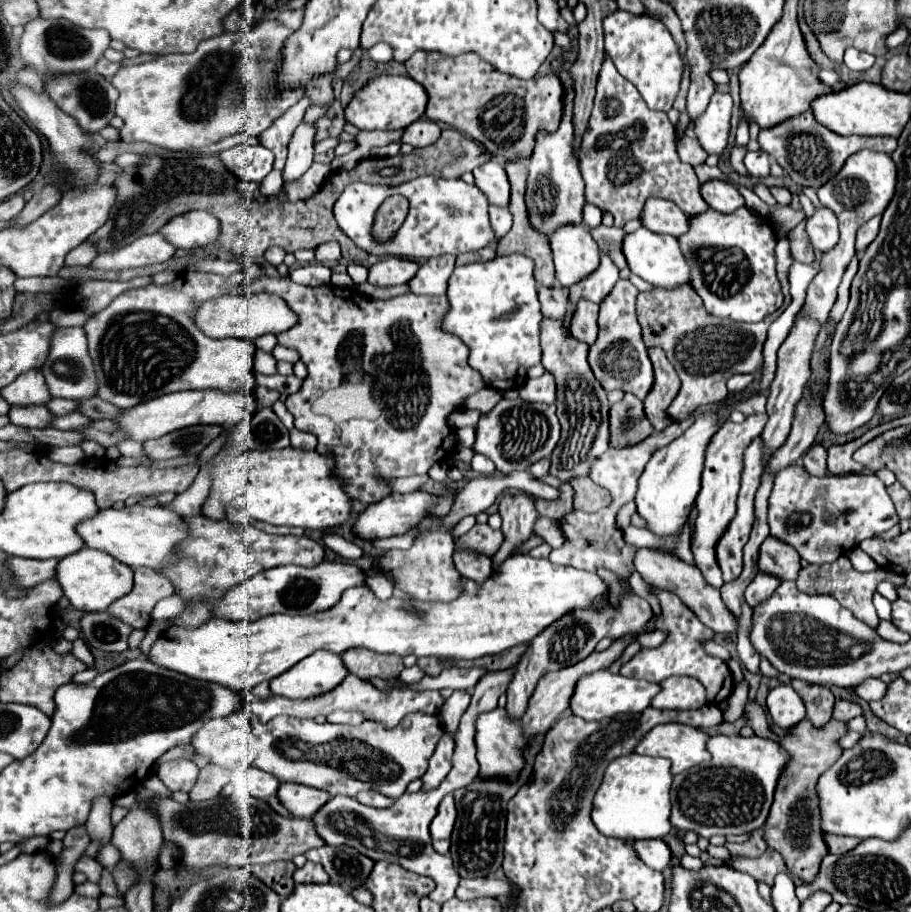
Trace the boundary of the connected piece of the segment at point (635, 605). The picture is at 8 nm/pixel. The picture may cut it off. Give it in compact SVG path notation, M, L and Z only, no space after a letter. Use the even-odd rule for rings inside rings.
M629 595L621 599L619 609L613 609L609 605L609 607L601 607L601 611L573 611L573 615L565 615L565 619L557 619L557 623L551 623L541 635L537 635L537 639L531 641L529 649L517 663L513 681L507 687L507 705L505 705L507 713L513 719L521 719L521 715L527 709L529 697L533 695L537 687L537 681L545 673L559 671L563 667L571 667L577 661L585 659L603 637L617 639L617 635L625 635L625 631L637 631L637 627L641 627L641 623L645 623L649 615L653 615L651 605L637 595Z

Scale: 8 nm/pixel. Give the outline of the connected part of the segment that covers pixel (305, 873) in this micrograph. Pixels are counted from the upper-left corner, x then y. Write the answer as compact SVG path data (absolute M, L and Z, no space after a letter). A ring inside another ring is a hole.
M307 861L301 869L295 871L293 879L295 879L295 883L327 883L329 875L325 873L325 869L319 863Z

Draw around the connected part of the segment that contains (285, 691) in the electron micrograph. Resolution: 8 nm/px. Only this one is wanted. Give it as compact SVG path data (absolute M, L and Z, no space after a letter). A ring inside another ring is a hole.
M315 651L309 659L303 659L277 679L271 679L269 689L271 693L285 695L287 699L307 699L331 691L341 683L341 679L345 679L345 675L347 671L339 655Z

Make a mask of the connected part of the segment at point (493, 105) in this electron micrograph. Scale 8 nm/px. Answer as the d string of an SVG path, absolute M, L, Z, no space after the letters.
M417 51L417 55L405 61L405 69L407 75L419 81L429 93L427 119L443 121L471 135L489 153L501 155L505 161L517 159L517 155L529 157L533 135L537 135L541 127L557 127L557 119L561 119L563 85L557 75L537 75L535 79L523 81L493 71L489 63L473 53L449 59L429 51Z

